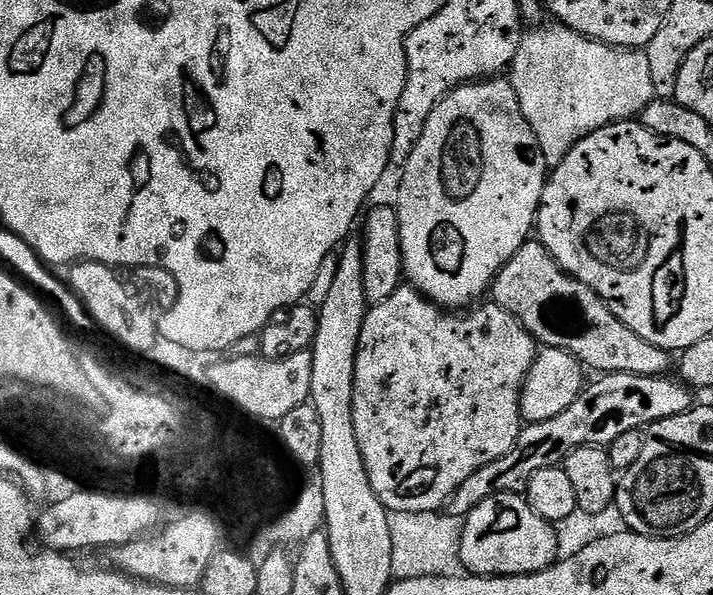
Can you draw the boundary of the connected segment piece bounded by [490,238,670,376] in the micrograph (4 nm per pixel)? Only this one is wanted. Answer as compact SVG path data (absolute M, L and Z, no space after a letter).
M529 239L502 266L499 274L492 279L491 299L502 310L514 314L518 322L528 331L532 339L546 348L561 348L576 357L585 369L596 371L596 374L609 372L625 372L626 374L642 374L643 376L659 376L667 373L670 353L665 348L646 342L646 338L638 338L630 326L626 326L611 312L608 304L590 286L578 282L569 272L563 272L558 262L551 256L539 239Z

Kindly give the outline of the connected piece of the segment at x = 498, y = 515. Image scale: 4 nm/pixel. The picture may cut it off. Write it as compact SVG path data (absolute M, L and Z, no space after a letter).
M521 493L494 494L486 498L486 502L478 502L466 517L461 538L461 560L465 569L474 576L529 576L541 572L556 563L561 555L560 540L552 528L555 528L553 521L539 516Z

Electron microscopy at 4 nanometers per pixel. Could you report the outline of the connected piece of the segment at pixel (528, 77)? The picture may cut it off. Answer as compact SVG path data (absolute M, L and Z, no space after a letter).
M541 23L539 26L529 27L532 29L529 32L527 29L521 35L516 57L512 59L510 65L508 79L514 86L515 94L518 95L519 105L522 107L523 116L530 124L530 130L534 130L534 134L538 138L538 146L542 150L542 158L546 158L549 169L554 169L566 158L566 154L570 154L570 150L579 140L594 134L594 130L602 130L606 126L618 124L622 120L632 120L639 117L640 113L646 110L646 106L650 106L650 102L657 99L657 95L654 90L654 78L650 78L650 62L648 61L647 51L638 48L619 48L613 44L603 44L601 40L591 40L588 36L578 34L573 28L567 28L562 23L551 23Z

